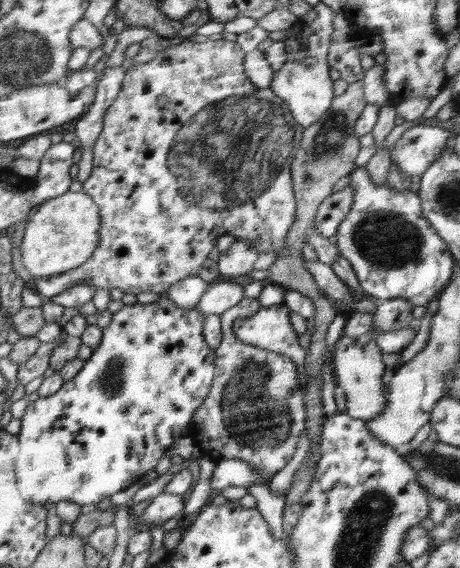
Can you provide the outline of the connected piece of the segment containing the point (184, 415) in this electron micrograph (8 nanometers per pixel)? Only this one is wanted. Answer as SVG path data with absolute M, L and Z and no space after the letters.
M161 297L157 301L148 304L136 303L133 305L124 305L113 315L112 322L105 329L102 344L95 348L95 353L87 360L84 370L74 380L65 381L62 390L49 397L42 397L37 401L29 402L27 412L22 418L23 426L18 433L22 438L21 451L18 457L18 478L17 485L23 494L23 497L30 502L46 503L60 502L65 500L76 501L82 504L99 503L104 498L112 498L122 490L129 489L142 482L148 472L156 470L160 464L162 456L168 452L168 449L174 442L182 440L184 436L191 434L194 416L197 410L201 408L203 400L209 393L214 373L215 373L215 349L207 345L206 338L203 335L203 325L206 316L198 307L187 309L180 306L170 297Z

